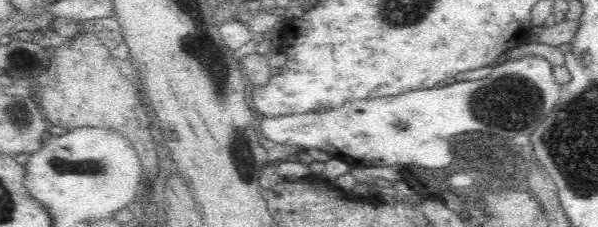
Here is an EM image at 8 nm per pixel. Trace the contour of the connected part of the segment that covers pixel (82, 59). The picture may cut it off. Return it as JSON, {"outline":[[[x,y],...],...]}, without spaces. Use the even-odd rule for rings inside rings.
{"outline":[[[81,31],[69,39],[69,45],[57,48],[51,60],[51,67],[38,83],[42,93],[38,101],[38,108],[44,117],[65,129],[81,127],[87,123],[97,123],[97,127],[119,131],[129,137],[138,157],[140,158],[143,175],[149,175],[149,183],[159,170],[159,160],[163,153],[151,147],[153,141],[149,137],[149,121],[147,113],[137,97],[137,89],[119,73],[117,60],[101,42],[93,31]],[[87,87],[101,87],[101,89],[87,89]]]}

